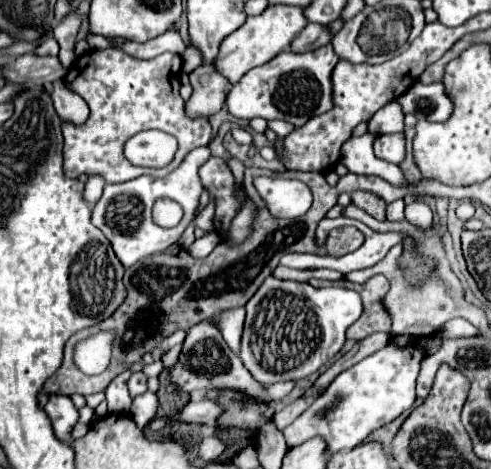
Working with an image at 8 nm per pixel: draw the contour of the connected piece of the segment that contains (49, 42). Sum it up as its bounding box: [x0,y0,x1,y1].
[36,37,58,55]

